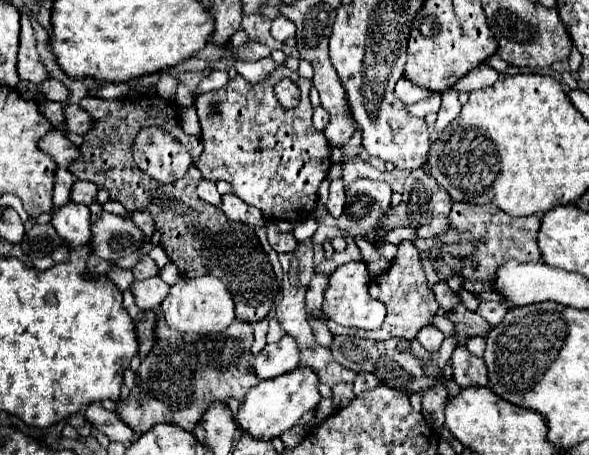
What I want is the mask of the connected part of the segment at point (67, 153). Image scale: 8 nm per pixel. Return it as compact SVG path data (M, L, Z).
M54 130L52 134L46 134L46 136L44 136L44 142L40 142L40 148L42 148L44 152L48 152L48 154L56 160L56 164L58 164L60 168L68 168L72 162L76 162L76 160L82 156L80 148L74 146L74 144L72 144L62 132L58 132L58 130Z

